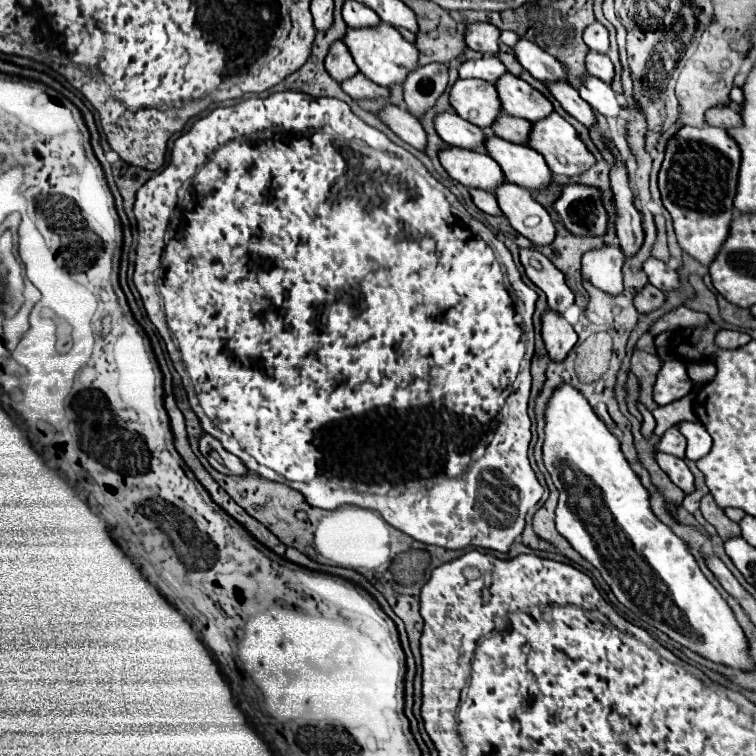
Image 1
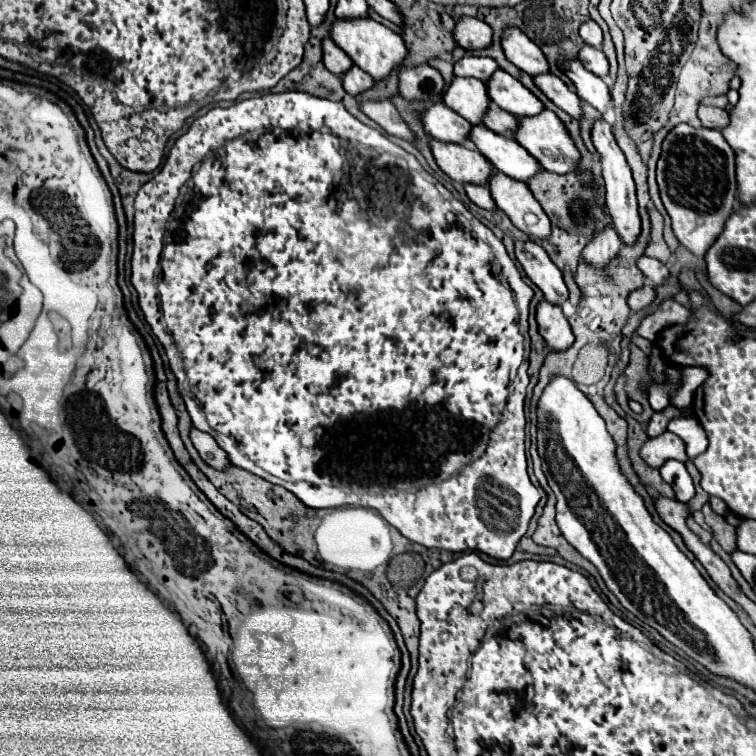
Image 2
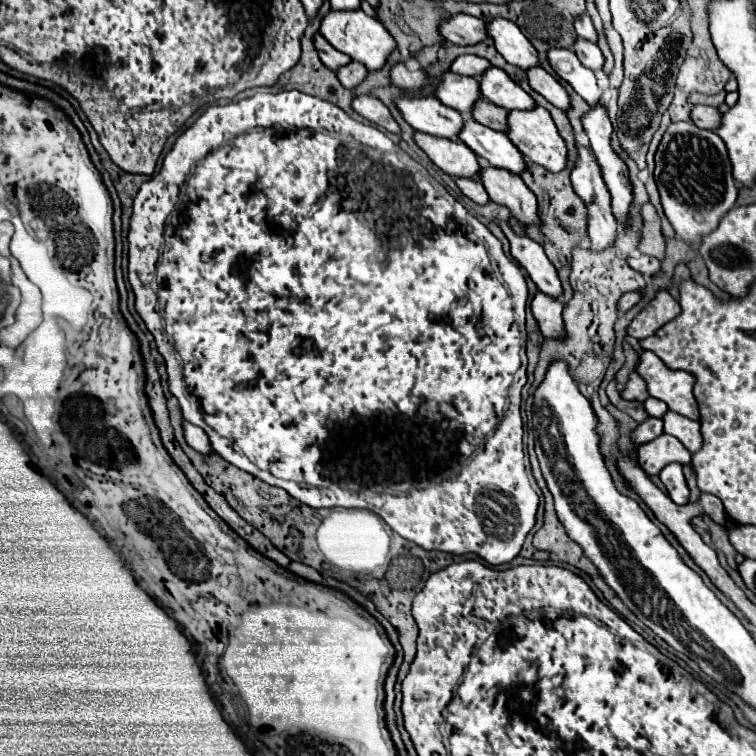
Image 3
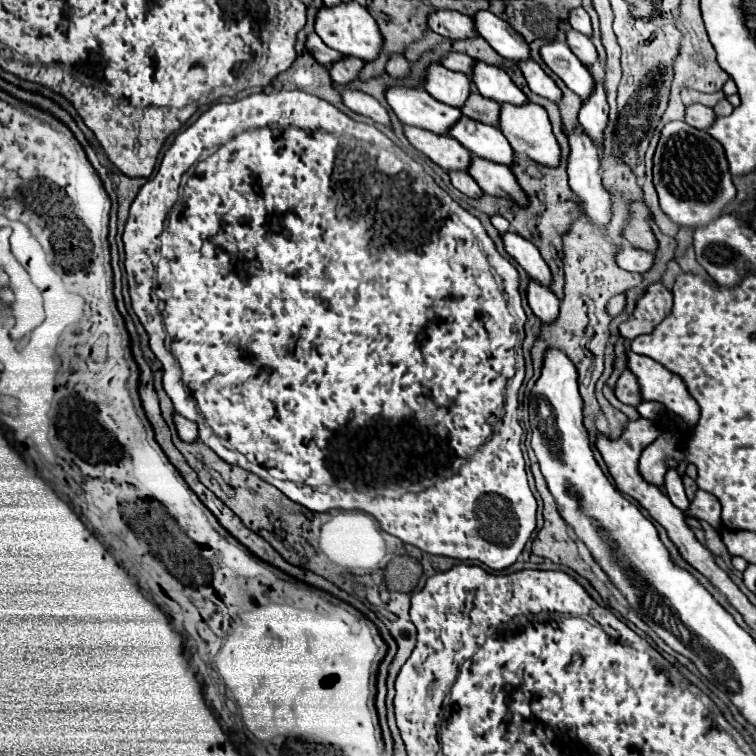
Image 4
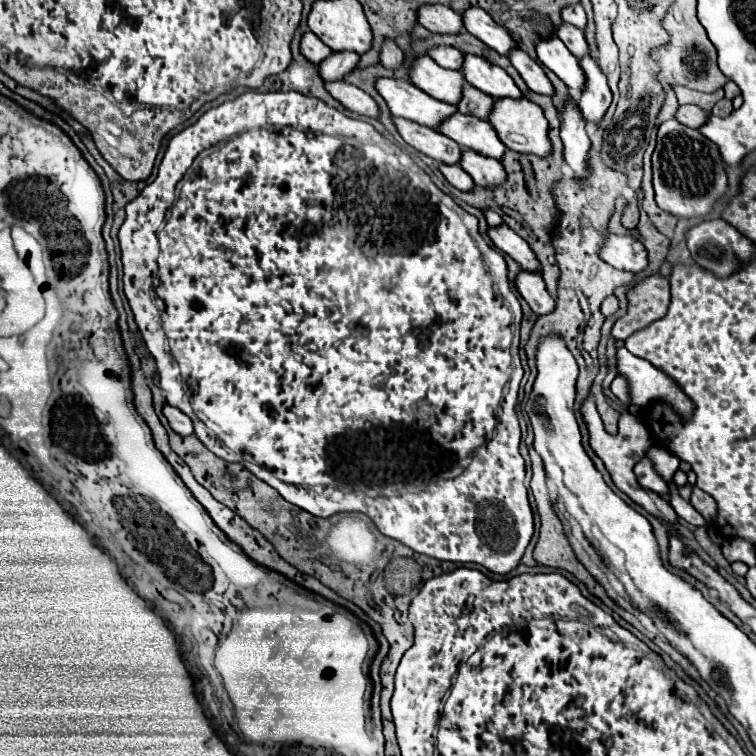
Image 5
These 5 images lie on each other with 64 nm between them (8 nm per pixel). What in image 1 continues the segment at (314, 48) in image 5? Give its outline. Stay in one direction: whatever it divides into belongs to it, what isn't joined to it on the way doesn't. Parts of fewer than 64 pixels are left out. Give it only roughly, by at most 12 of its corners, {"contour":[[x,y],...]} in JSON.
{"contour":[[340,40],[328,50],[326,70],[338,82],[358,72]]}

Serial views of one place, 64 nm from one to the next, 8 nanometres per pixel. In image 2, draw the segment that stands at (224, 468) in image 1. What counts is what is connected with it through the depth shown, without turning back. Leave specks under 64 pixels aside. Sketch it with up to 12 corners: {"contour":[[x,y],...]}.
{"contour":[[190,430],[194,448],[212,468],[230,466],[212,436]]}

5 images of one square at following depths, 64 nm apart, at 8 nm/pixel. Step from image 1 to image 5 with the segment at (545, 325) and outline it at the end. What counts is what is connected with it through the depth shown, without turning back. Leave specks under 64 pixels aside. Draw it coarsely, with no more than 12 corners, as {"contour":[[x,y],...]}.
{"contour":[[520,270],[516,290],[542,316],[554,310],[538,272]]}

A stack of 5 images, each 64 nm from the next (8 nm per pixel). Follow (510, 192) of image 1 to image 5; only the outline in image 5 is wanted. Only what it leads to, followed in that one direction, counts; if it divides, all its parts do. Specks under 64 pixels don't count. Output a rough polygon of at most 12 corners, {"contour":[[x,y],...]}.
{"contour":[[462,150],[460,166],[476,186],[498,186],[506,172],[498,160]]}

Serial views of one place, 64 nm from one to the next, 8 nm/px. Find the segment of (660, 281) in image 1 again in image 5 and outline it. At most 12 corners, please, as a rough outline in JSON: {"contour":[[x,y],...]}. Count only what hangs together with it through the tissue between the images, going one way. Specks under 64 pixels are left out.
{"contour":[[606,234],[600,258],[640,272],[648,264],[644,244],[624,234]]}

